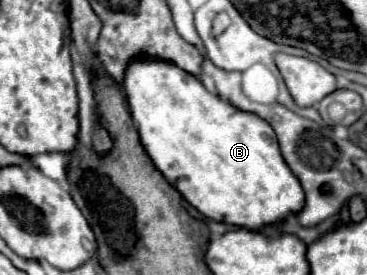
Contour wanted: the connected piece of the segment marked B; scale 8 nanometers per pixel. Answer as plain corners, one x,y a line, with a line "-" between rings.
162,60
130,62
124,90
154,166
206,218
258,232
304,208
302,184
282,158
272,126
262,118
222,102
196,76

